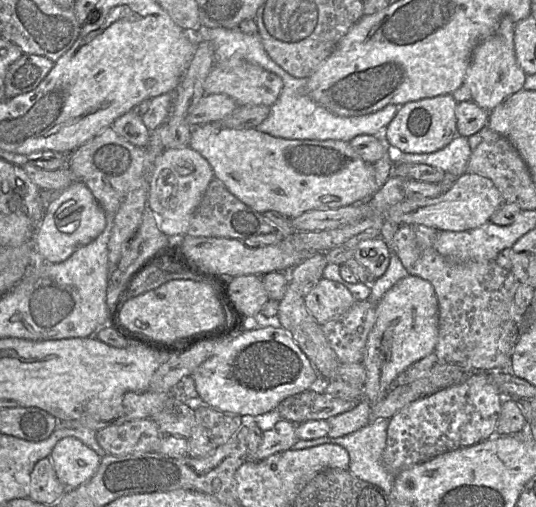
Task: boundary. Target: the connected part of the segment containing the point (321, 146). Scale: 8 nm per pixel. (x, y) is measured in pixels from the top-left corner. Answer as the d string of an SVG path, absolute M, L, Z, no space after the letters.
M207 123L193 127L189 147L197 151L208 161L213 170L214 177L220 180L232 195L261 214L266 211L276 211L289 219L294 219L307 211L338 209L352 204L366 202L379 190L375 182L372 164L365 162L353 151L349 143L345 141L285 139L264 133L256 128L235 129L224 127L220 123Z

